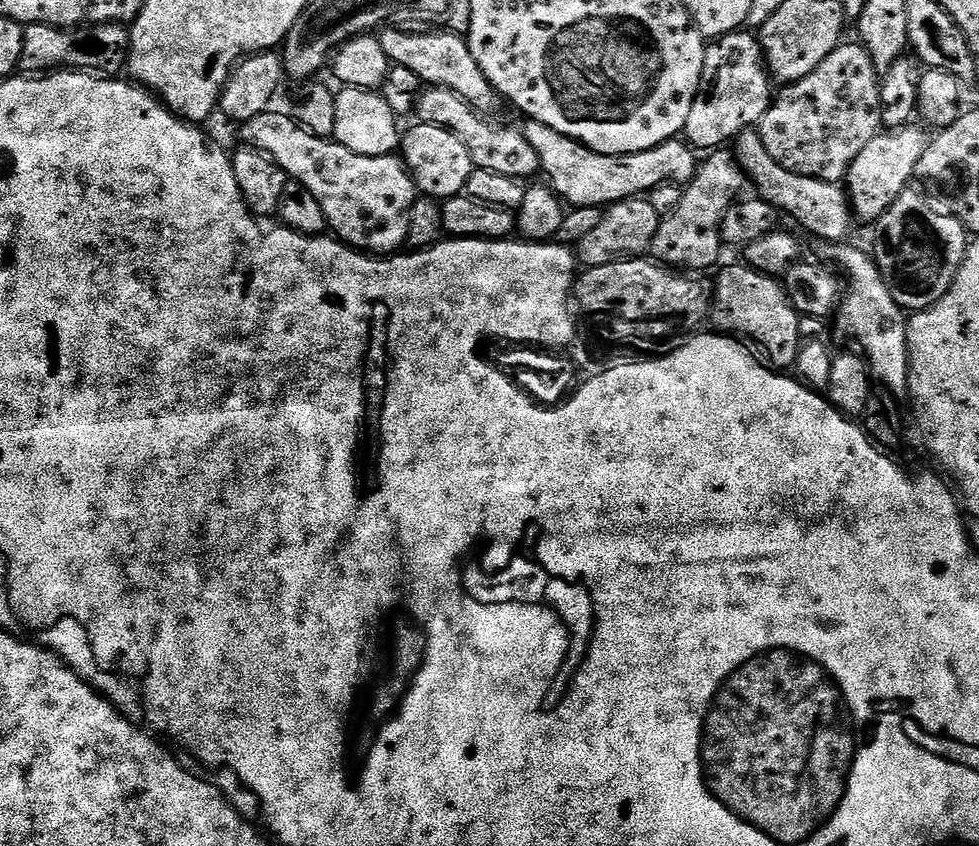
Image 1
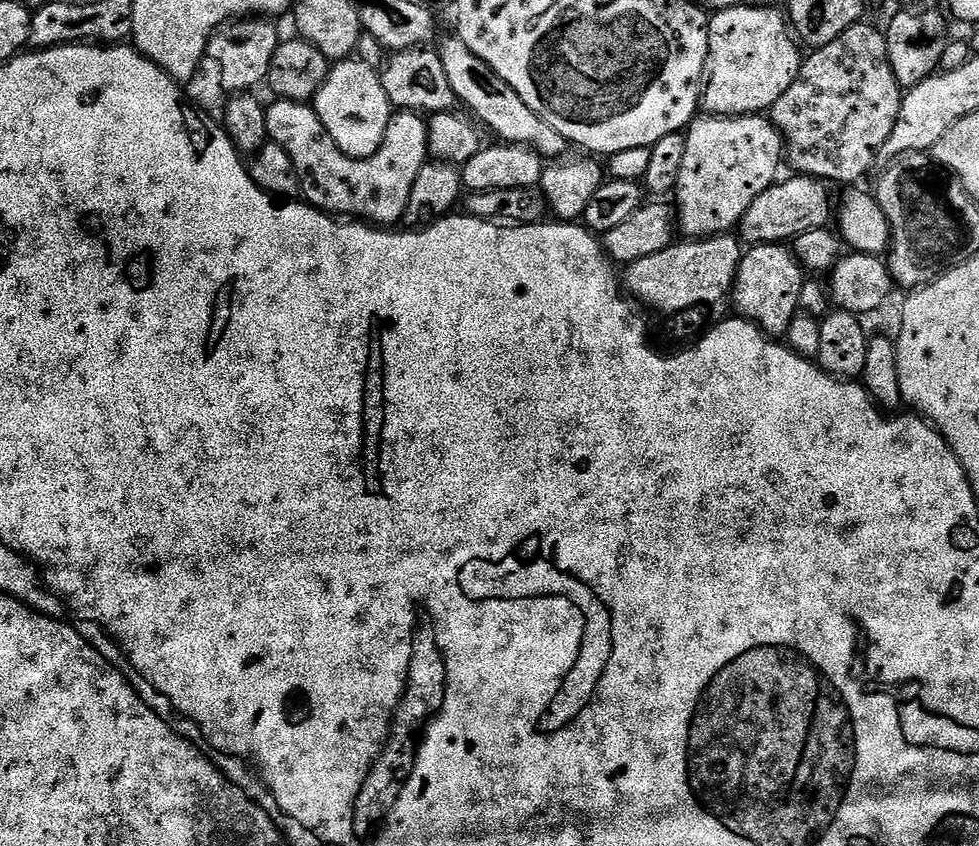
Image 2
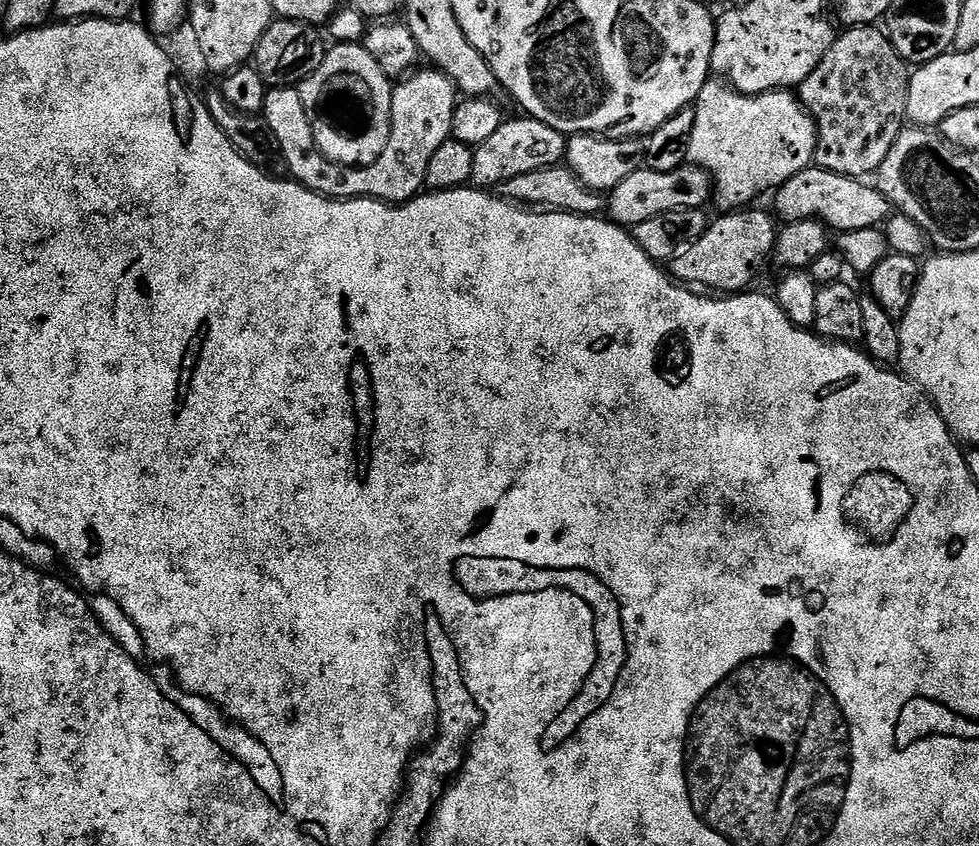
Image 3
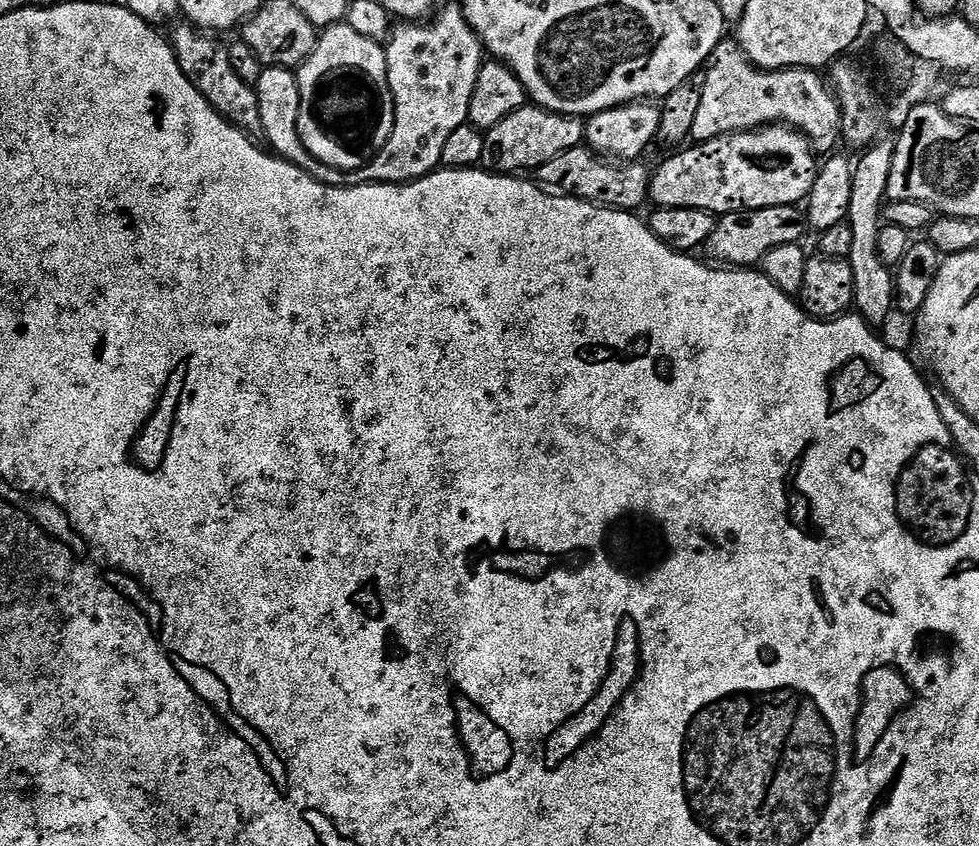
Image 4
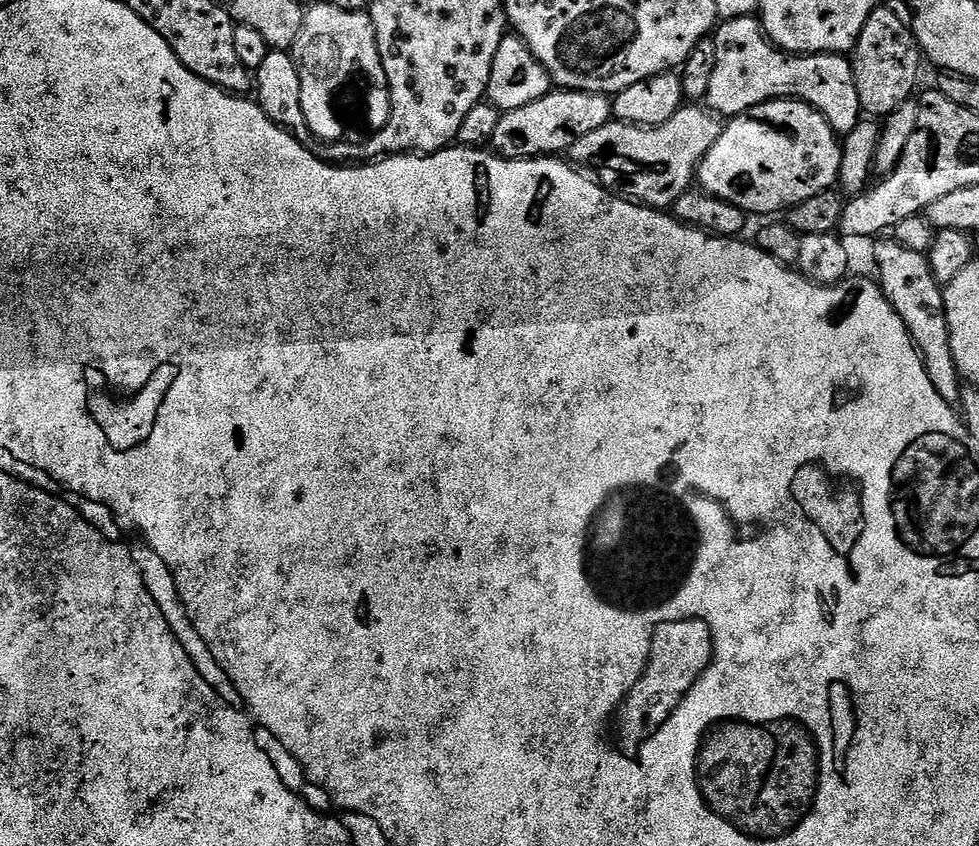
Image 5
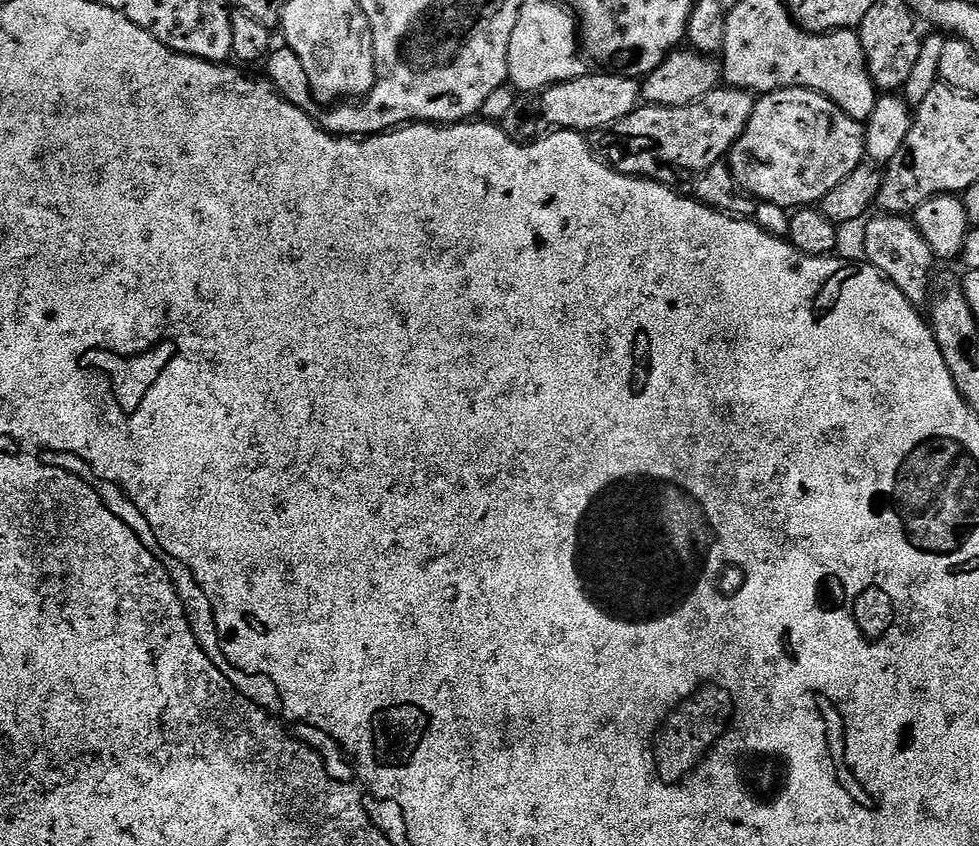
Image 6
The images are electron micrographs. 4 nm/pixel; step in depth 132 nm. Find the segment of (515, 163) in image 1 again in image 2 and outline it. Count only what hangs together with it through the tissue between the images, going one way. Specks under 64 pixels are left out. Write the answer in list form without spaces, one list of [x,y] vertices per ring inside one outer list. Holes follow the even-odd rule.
[[[432,46],[407,48],[391,53],[380,72],[380,81],[393,109],[402,112],[415,112],[431,118],[439,112],[453,111],[458,104],[454,89],[450,86],[450,78],[446,78],[439,51]]]

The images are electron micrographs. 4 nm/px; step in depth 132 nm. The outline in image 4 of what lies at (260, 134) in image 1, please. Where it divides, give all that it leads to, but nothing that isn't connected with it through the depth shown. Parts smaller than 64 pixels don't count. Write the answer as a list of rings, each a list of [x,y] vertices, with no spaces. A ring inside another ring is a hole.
[[[452,2],[442,8],[427,22],[404,22],[399,25],[401,28],[391,29],[386,51],[388,84],[394,98],[394,130],[390,130],[386,146],[382,146],[380,153],[363,168],[341,172],[339,168],[318,162],[318,158],[306,150],[298,134],[300,91],[296,72],[291,68],[265,67],[254,85],[258,94],[258,111],[262,114],[263,139],[269,144],[267,147],[281,160],[290,161],[318,182],[335,188],[359,184],[407,184],[437,171],[441,167],[442,149],[450,134],[454,134],[458,126],[468,123],[474,82],[478,82],[480,67],[486,63],[484,45],[466,22],[459,3]]]

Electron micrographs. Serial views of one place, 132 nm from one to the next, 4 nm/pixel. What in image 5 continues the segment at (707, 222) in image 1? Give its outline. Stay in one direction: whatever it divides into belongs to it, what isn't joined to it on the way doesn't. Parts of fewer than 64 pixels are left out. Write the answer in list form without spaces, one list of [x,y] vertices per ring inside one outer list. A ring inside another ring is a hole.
[[[755,15],[723,21],[715,29],[714,39],[718,59],[710,78],[706,104],[715,115],[731,118],[771,100],[801,100],[817,108],[841,138],[860,124],[862,111],[858,87],[855,86],[855,70],[847,55],[838,52],[784,52],[764,35],[764,28]]]

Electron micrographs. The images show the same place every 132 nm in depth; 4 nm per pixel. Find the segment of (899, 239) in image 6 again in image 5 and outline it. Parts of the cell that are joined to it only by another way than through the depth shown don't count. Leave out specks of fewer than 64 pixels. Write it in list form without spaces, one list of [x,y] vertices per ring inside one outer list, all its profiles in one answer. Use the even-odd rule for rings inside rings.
[[[880,238],[875,243],[878,283],[884,296],[890,306],[894,306],[898,318],[902,318],[914,346],[920,352],[926,374],[930,374],[934,390],[942,394],[947,404],[959,405],[962,381],[960,372],[956,369],[954,354],[950,350],[950,326],[946,322],[944,288],[934,278],[927,255],[918,250],[906,250],[906,246],[894,238]]]

